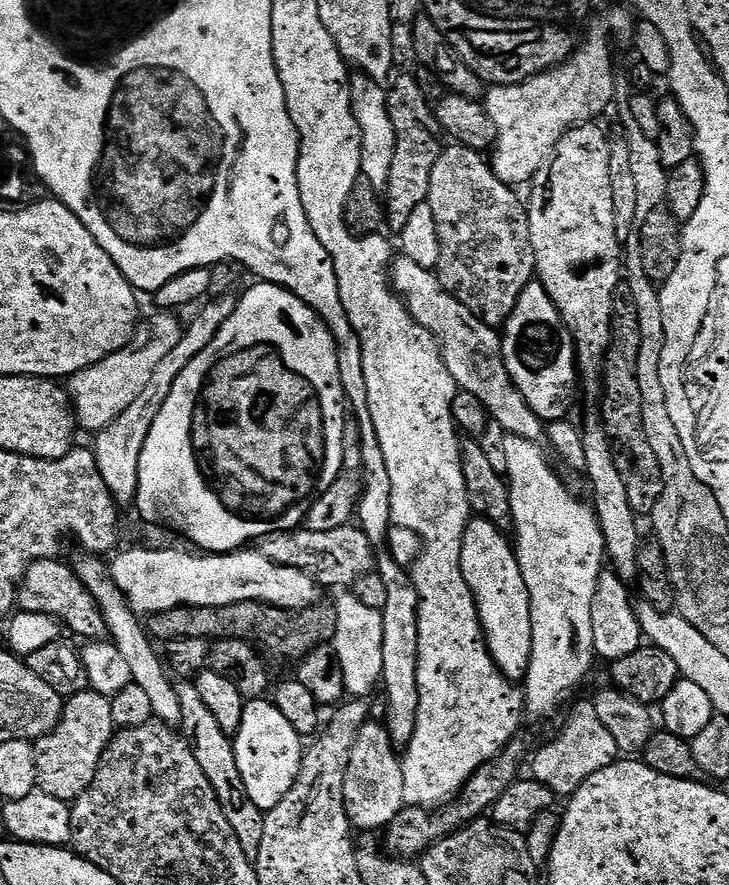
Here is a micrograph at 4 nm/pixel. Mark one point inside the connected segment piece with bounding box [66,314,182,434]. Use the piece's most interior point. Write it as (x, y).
(98, 394)

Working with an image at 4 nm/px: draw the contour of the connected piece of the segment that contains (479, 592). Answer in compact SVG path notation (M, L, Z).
M469 520L466 534L462 538L460 565L462 578L466 578L466 586L470 586L476 603L488 652L506 679L520 682L528 673L532 653L530 594L526 590L522 570L516 561L513 541L504 536L507 535L488 520Z

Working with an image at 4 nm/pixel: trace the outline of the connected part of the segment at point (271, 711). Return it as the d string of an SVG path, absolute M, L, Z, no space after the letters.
M261 698L245 703L242 726L236 731L234 743L238 771L242 773L242 782L246 782L250 802L261 810L278 806L298 778L305 750L301 736L286 722L282 710L278 710L271 699Z

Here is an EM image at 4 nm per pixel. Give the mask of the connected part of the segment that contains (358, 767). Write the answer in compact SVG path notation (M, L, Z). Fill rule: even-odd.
M369 722L360 727L360 738L352 751L344 783L344 805L353 829L365 828L368 834L375 828L387 829L390 821L406 807L402 794L403 777L404 765L385 725Z

